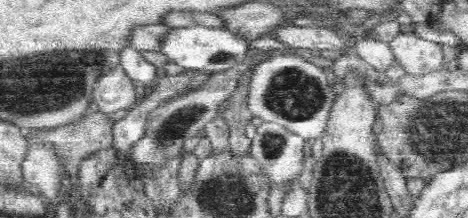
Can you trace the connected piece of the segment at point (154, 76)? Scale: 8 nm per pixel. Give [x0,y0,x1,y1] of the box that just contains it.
[121,46,162,91]

